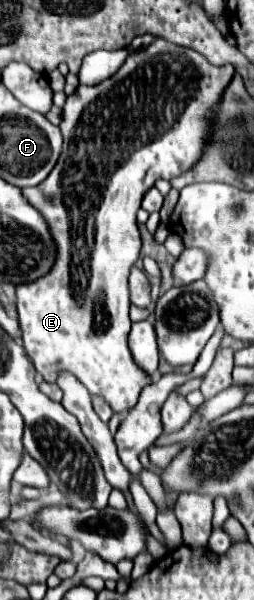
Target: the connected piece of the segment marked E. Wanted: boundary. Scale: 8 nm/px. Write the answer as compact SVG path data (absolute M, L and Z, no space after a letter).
M155 38L147 48L131 52L111 78L95 86L81 84L75 94L67 96L61 116L63 152L45 182L23 190L23 196L47 218L59 246L51 274L17 286L23 344L45 382L57 382L61 372L71 372L91 396L103 398L117 414L129 412L137 404L141 390L151 384L151 376L135 364L127 344L131 330L127 278L141 250L135 214L143 194L157 178L169 180L199 160L209 134L211 106L219 100L233 74L233 64L215 66L193 48Z

